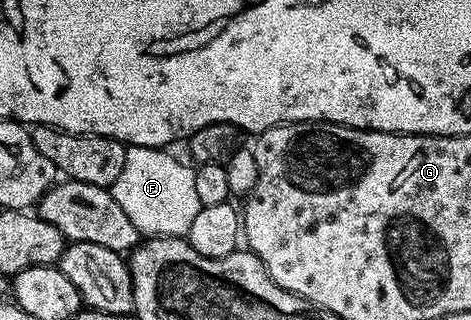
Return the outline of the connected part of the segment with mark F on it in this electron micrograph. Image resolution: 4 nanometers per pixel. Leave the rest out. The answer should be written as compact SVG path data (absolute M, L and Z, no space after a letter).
M129 146L123 172L110 188L124 213L138 231L148 237L187 236L202 208L196 190L196 169L188 167L170 153L157 147Z

